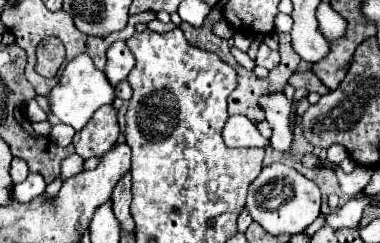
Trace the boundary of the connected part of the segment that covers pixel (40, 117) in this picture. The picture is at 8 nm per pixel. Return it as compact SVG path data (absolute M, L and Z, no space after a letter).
M31 99L29 102L26 102L23 111L31 122L41 122L47 120L47 114L39 108L39 104L37 104L37 100L35 99Z

